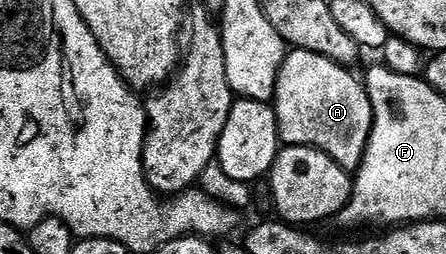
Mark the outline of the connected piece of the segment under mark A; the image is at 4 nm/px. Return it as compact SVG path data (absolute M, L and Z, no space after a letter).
M290 50L286 54L283 65L279 69L279 77L277 78L277 88L271 100L273 112L277 115L277 131L281 135L282 144L290 147L314 147L323 153L327 153L336 163L338 163L344 171L350 173L356 172L361 166L366 149L369 148L369 138L371 137L371 129L373 128L373 110L371 109L371 101L369 93L365 90L365 84L360 78L353 76L354 72L347 67L340 67L335 61L331 61L327 57L323 57L319 53L311 53L310 51Z

